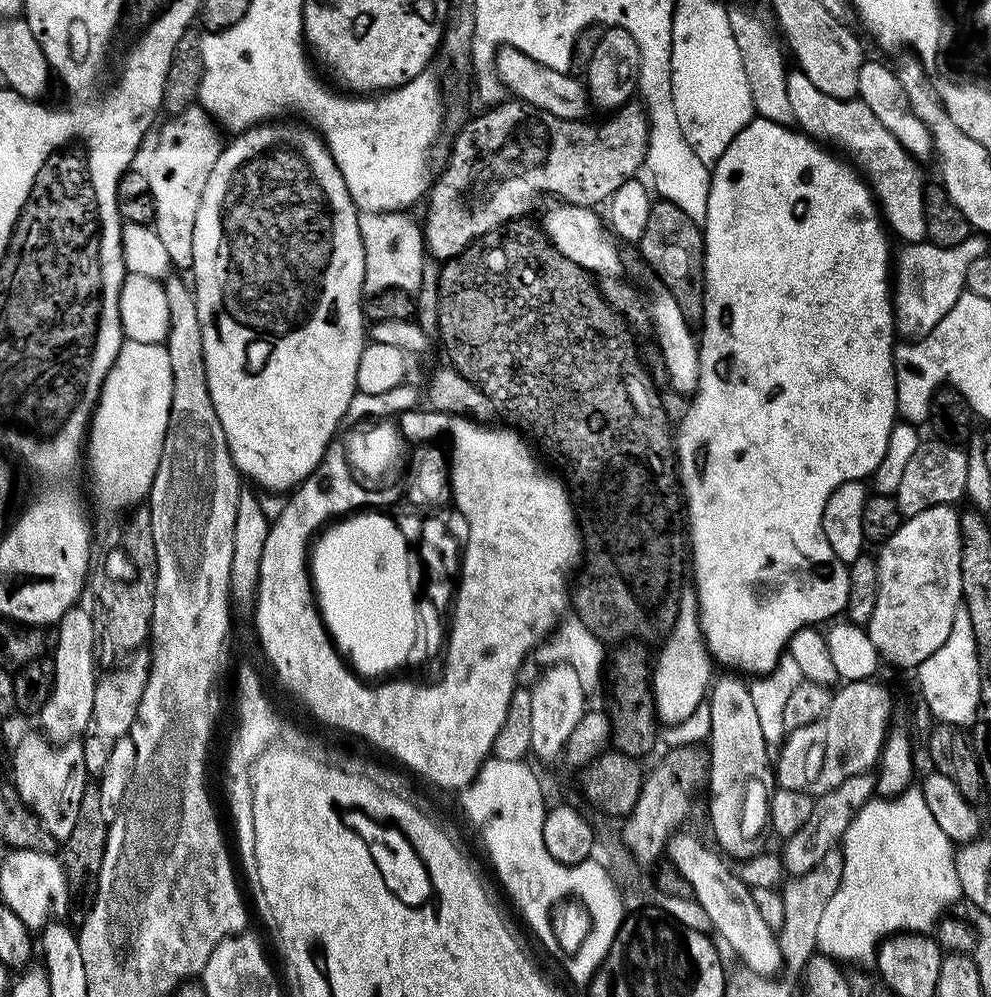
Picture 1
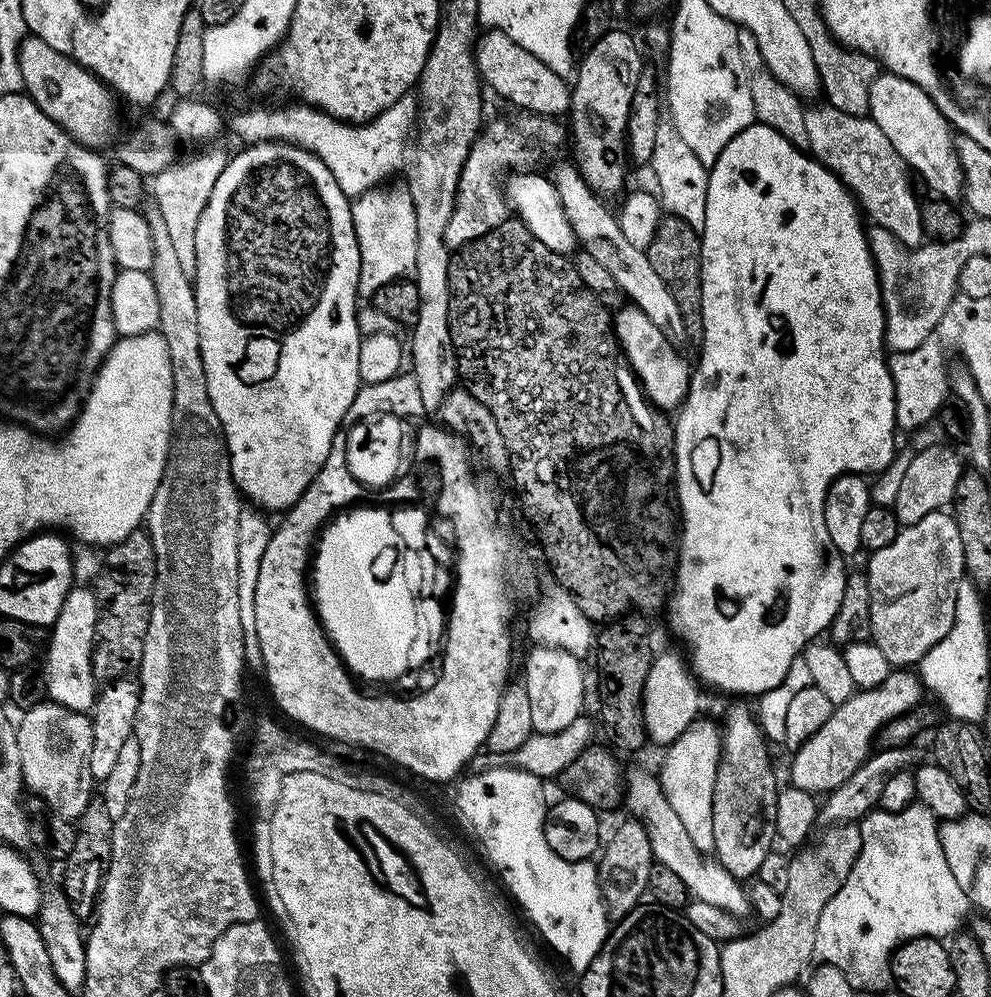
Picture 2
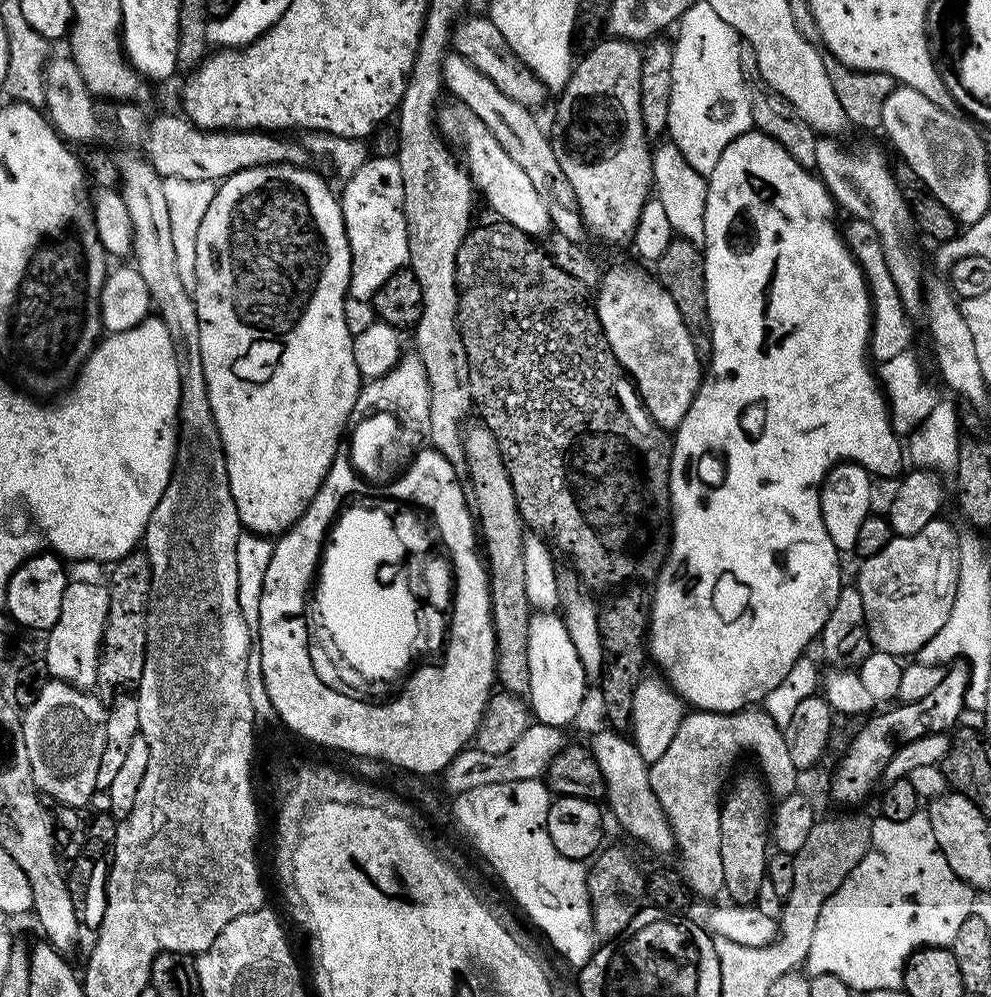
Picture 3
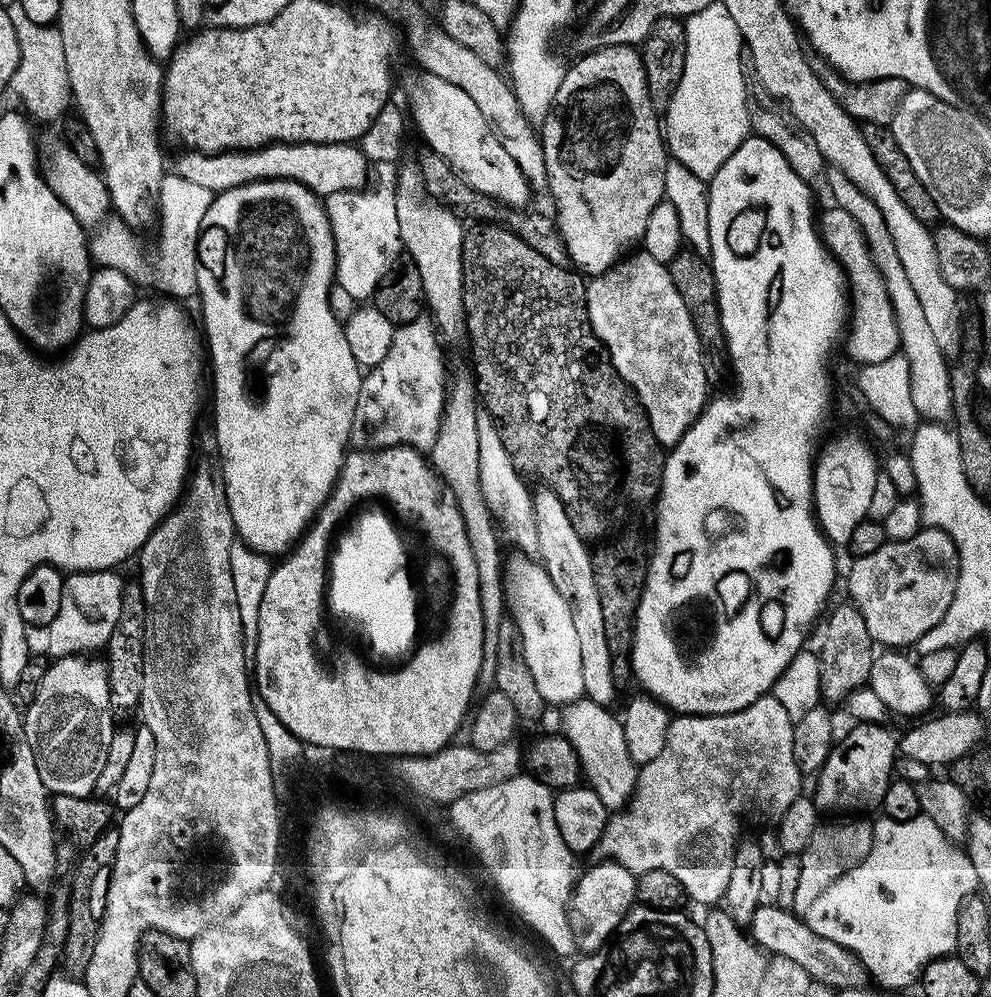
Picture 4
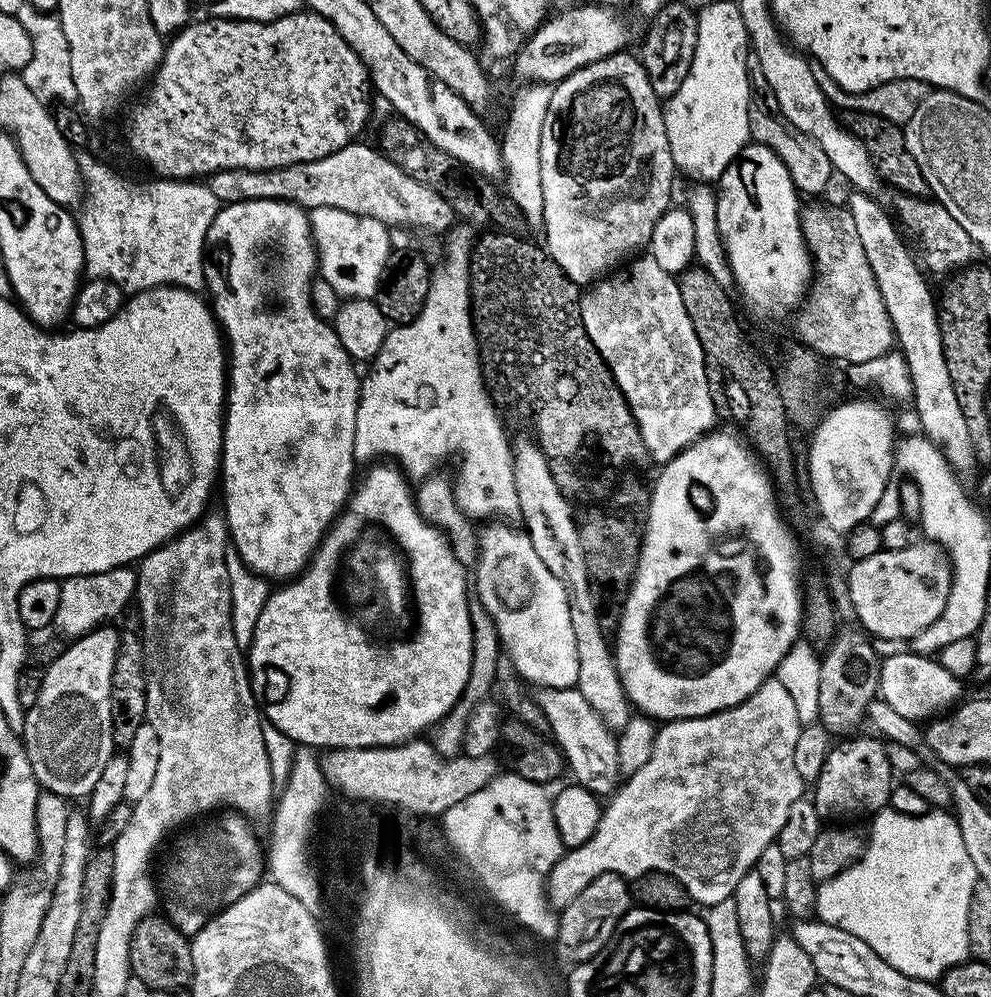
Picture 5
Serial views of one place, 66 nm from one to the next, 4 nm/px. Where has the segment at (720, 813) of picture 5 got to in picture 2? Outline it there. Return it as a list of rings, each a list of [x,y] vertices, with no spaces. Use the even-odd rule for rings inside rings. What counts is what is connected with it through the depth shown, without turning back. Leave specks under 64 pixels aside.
[[[697,718],[680,737],[666,748],[664,761],[658,767],[658,779],[670,806],[674,806],[674,814],[678,814],[682,826],[686,826],[686,834],[690,834],[690,842],[698,846],[698,850],[708,854],[714,846],[714,818],[712,817],[712,799],[714,798],[714,778],[718,774],[720,761],[721,729],[712,720]]]

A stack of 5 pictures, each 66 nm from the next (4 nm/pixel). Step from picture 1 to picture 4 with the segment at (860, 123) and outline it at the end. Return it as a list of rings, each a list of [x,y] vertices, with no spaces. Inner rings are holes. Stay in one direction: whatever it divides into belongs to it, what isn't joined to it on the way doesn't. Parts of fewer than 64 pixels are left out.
[[[829,167],[828,188],[832,191],[835,207],[846,210],[846,214],[854,214],[858,226],[866,234],[866,242],[870,246],[870,254],[874,254],[874,262],[878,270],[882,270],[882,278],[886,282],[886,290],[890,294],[890,302],[896,311],[898,332],[900,334],[900,352],[910,362],[910,398],[914,402],[917,413],[925,421],[944,422],[952,411],[952,373],[950,360],[942,354],[934,333],[930,330],[926,313],[922,310],[922,302],[918,302],[918,294],[914,294],[914,286],[910,286],[910,277],[898,259],[898,250],[894,250],[894,238],[890,238],[890,230],[886,230],[886,218],[882,218],[882,210],[872,199],[858,188],[836,167]]]

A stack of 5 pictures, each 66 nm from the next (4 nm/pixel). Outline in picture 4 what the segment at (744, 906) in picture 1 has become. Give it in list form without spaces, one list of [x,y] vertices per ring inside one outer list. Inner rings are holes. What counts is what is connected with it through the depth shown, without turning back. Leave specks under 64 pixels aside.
[[[587,698],[572,701],[563,709],[563,735],[574,746],[580,759],[580,771],[587,787],[602,800],[602,805],[609,810],[620,810],[631,801],[636,791],[638,765],[631,760],[626,746],[626,734],[619,719],[611,716],[598,702]]]

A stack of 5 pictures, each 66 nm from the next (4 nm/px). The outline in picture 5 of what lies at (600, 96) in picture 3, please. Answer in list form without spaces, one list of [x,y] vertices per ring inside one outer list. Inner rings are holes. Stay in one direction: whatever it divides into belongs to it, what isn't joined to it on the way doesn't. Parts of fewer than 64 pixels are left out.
[[[621,50],[610,54],[601,60],[590,62],[590,66],[582,66],[574,70],[566,79],[559,81],[553,87],[550,106],[546,114],[546,122],[542,122],[542,150],[540,151],[540,173],[542,174],[542,198],[538,208],[544,211],[544,240],[546,249],[552,261],[570,277],[575,284],[591,286],[597,280],[609,275],[613,270],[625,263],[627,252],[649,243],[654,234],[654,226],[664,217],[672,200],[672,183],[678,177],[678,169],[670,154],[670,138],[666,138],[666,122],[661,97],[654,94],[654,86],[650,86],[650,78],[646,74],[644,64],[639,55],[631,51]]]

